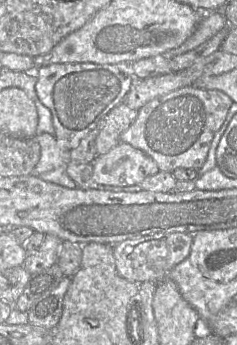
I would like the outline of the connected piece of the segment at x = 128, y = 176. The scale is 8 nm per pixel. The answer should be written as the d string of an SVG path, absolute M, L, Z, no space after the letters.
M120 142L108 153L98 155L91 164L94 168L94 181L110 186L139 185L145 178L160 171L152 157L124 142Z

